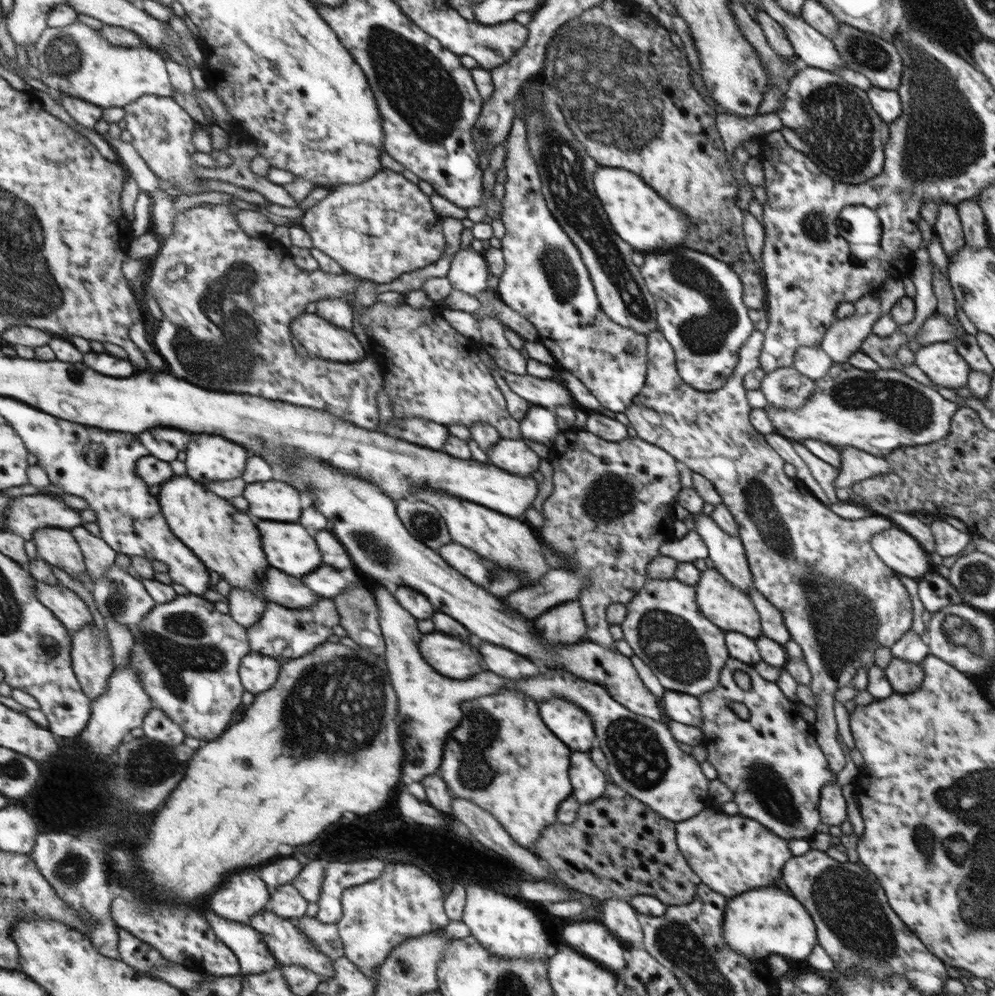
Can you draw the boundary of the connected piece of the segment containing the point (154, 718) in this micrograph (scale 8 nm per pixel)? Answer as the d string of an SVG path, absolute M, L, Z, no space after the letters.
M154 708L146 717L143 727L145 735L172 745L180 745L186 740L186 731L174 721L165 710Z

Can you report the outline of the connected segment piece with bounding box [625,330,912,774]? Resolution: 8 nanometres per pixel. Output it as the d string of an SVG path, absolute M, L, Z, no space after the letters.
M658 330L648 335L650 348L649 380L642 388L632 405L626 408L626 416L631 426L650 444L662 447L693 472L712 481L721 497L722 503L729 509L738 524L738 533L744 542L749 570L753 573L756 590L776 606L782 616L791 640L797 642L803 650L803 658L810 668L812 680L809 684L816 700L816 722L814 723L816 742L829 760L830 769L839 773L846 764L844 750L836 738L836 720L834 720L834 692L847 687L858 669L876 664L874 648L885 646L892 648L894 643L910 630L912 620L912 602L902 586L902 582L892 574L889 566L873 552L873 538L878 532L894 528L888 518L870 516L861 520L844 520L828 510L820 500L810 492L800 492L800 486L788 478L782 468L784 459L780 458L772 446L766 444L764 435L754 428L748 420L750 404L746 400L745 376L761 368L761 353L765 334L755 330L748 342L741 348L737 368L732 376L718 390L702 392L686 384L676 365L676 353L673 345Z

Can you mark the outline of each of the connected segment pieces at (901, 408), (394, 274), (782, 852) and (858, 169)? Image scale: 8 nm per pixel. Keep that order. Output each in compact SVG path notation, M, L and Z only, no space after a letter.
M846 362L833 363L827 374L818 378L812 396L802 408L782 410L772 408L768 404L764 409L772 421L775 432L789 440L819 440L837 448L854 446L874 456L888 456L892 450L896 451L898 448L918 447L944 439L956 428L958 406L955 402L944 399L935 389L917 382L902 371L881 368L868 372L854 368Z
M390 169L376 172L364 183L336 186L325 199L307 210L298 224L310 232L315 247L333 256L346 273L380 284L392 282L403 274L436 262L444 254L446 246L440 218L432 210L428 195L422 194L420 188L406 180L402 173Z
M713 807L676 824L677 846L704 884L732 898L760 886L776 887L782 867L793 858L788 841L762 826L748 816L718 813Z
M818 67L799 68L790 80L778 116L782 121L779 131L784 134L788 144L805 156L810 156L810 160L818 160L816 164L821 167L821 171L831 177L845 181L846 184L857 185L882 172L885 166L884 148L889 138L889 123L878 116L866 91L847 84L841 77Z

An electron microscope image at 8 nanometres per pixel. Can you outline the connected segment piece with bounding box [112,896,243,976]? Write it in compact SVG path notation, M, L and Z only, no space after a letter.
M118 896L114 899L112 914L121 928L128 929L144 942L153 944L170 961L180 962L182 958L182 962L190 968L194 968L196 964L198 966L196 970L199 972L202 970L202 974L216 976L242 974L241 960L234 949L218 936L210 920L206 920L206 916L202 916L198 910L190 906L164 906L164 904L148 906L142 900Z

